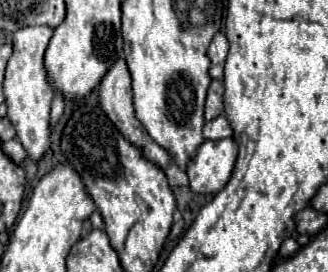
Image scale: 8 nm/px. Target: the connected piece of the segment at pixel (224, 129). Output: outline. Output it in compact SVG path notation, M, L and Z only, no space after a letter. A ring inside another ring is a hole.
M225 114L217 116L213 122L205 122L203 136L205 136L207 140L221 140L221 138L231 138L231 136L233 136L233 130L231 130L231 126L229 126L229 120L225 118Z

